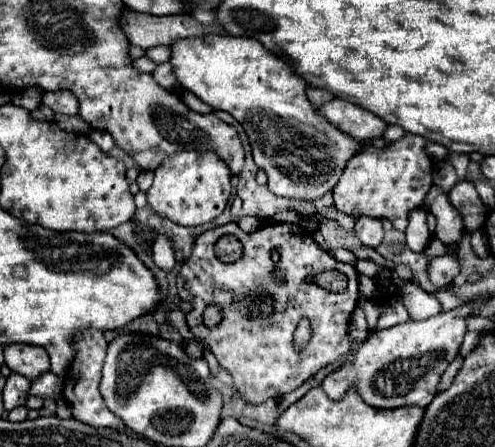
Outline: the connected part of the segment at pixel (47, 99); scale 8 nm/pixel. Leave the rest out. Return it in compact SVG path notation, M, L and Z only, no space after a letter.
M58 90L58 92L44 92L42 96L42 104L48 106L52 112L56 114L78 114L78 100L72 92L68 90Z

